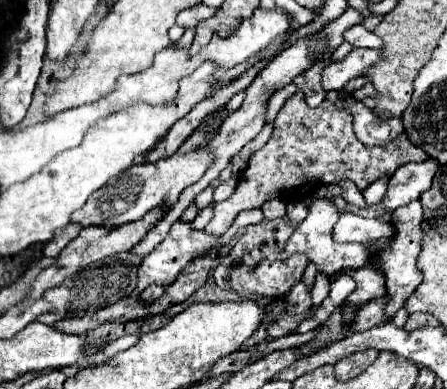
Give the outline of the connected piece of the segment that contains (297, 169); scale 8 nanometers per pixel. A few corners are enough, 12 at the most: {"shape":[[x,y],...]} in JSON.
{"shape":[[298,90],[204,230],[238,212],[352,180],[364,190],[430,160],[406,134],[360,144],[352,116]]}

